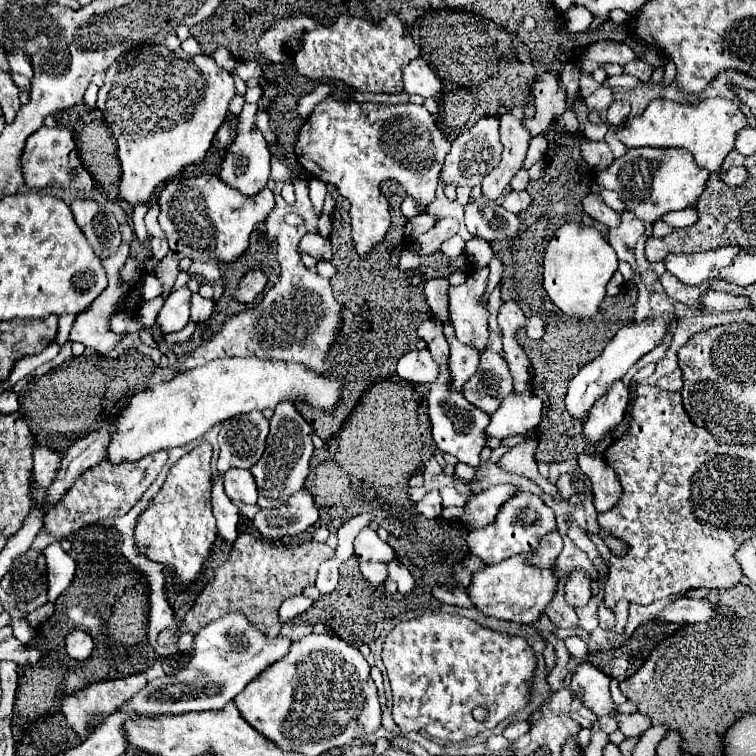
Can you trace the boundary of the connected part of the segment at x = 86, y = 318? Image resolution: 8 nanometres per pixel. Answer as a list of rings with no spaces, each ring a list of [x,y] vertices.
[[[122,242],[122,244],[118,246],[118,250],[102,262],[104,268],[106,268],[106,274],[108,274],[108,288],[100,294],[100,298],[96,298],[96,300],[92,302],[92,306],[90,306],[86,312],[78,314],[78,318],[76,318],[76,322],[74,322],[72,330],[70,330],[70,336],[68,336],[70,342],[82,342],[84,346],[88,346],[88,348],[96,350],[98,354],[106,356],[106,354],[108,354],[110,350],[114,350],[116,344],[124,338],[122,334],[110,332],[110,318],[112,318],[112,314],[114,314],[114,308],[116,308],[118,300],[128,292],[128,286],[120,282],[120,268],[124,266],[126,260],[128,260],[128,244]]]

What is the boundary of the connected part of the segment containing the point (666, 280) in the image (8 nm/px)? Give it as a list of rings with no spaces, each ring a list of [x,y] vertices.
[[[666,272],[660,278],[660,282],[662,282],[662,286],[664,286],[664,290],[666,290],[666,294],[670,298],[674,298],[674,300],[678,300],[682,304],[688,304],[688,306],[696,304],[696,300],[700,300],[700,296],[708,288],[716,288],[716,290],[724,290],[724,292],[734,292],[734,288],[732,288],[734,284],[730,284],[726,280],[716,280],[716,278],[714,280],[704,280],[700,286],[688,286],[688,284],[682,284],[676,276]]]

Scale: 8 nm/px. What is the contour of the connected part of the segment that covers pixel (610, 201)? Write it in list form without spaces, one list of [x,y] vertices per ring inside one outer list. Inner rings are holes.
[[[592,184],[592,192],[596,192],[596,194],[600,194],[602,196],[602,200],[612,208],[612,210],[616,210],[616,212],[620,212],[620,214],[624,214],[626,212],[626,204],[624,202],[620,202],[620,196],[614,192],[614,190],[604,190],[604,188],[600,188],[598,184]]]

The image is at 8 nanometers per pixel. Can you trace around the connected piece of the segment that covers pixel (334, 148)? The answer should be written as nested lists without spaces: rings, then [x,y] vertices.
[[[326,98],[316,106],[296,142],[300,166],[314,178],[336,186],[338,192],[350,200],[352,240],[360,258],[368,258],[390,228],[388,200],[380,192],[380,182],[388,178],[396,180],[404,186],[408,196],[420,196],[420,204],[426,208],[434,200],[436,174],[440,174],[448,150],[448,136],[438,128],[436,118],[424,106],[344,104],[334,98]]]

